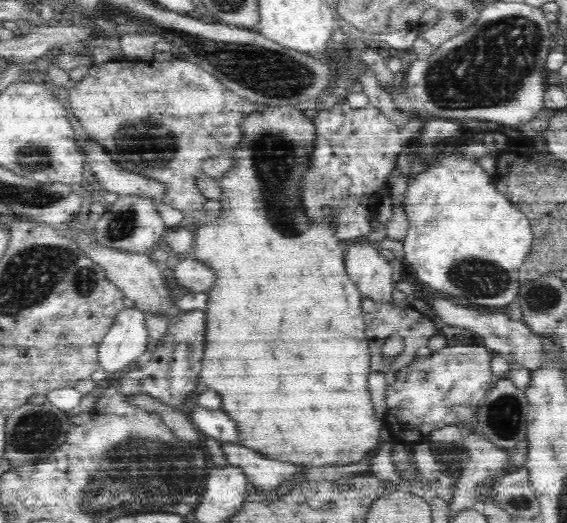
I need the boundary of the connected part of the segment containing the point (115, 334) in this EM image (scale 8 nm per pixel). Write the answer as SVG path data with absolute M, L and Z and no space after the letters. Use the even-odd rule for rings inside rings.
M134 307L119 311L108 334L97 347L99 367L111 374L116 371L125 372L133 367L132 361L136 361L146 351L148 339L148 331L144 328L144 314L141 309Z

